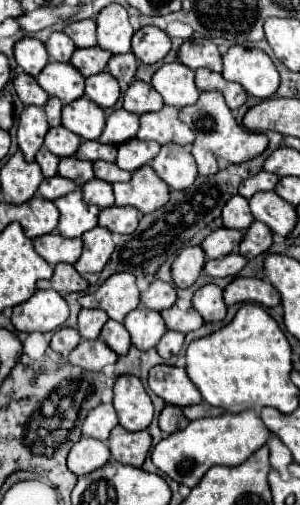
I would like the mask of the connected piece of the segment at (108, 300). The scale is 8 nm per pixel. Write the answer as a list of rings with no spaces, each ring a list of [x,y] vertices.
[[[120,272],[110,276],[94,294],[86,294],[78,302],[82,308],[100,308],[112,320],[124,322],[124,316],[138,308],[140,290],[130,272]]]

